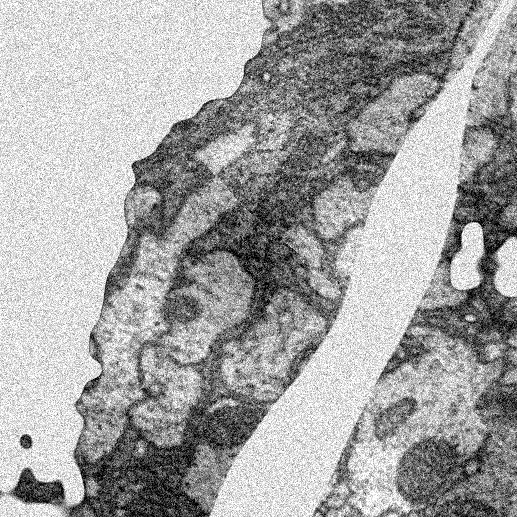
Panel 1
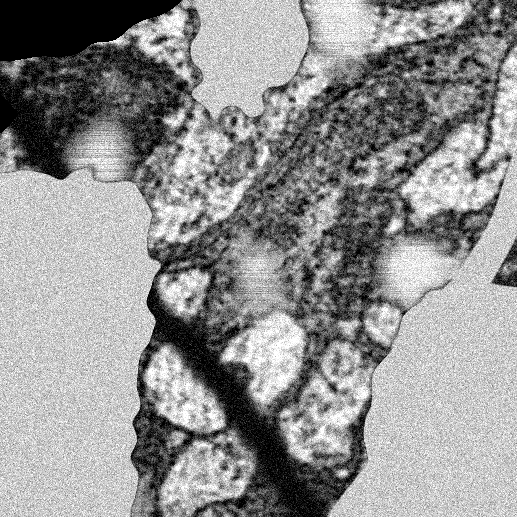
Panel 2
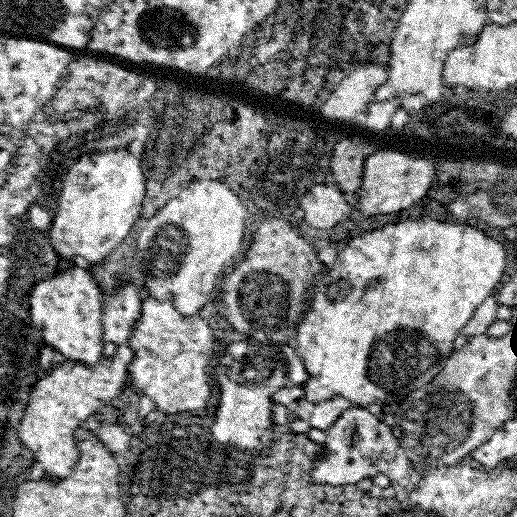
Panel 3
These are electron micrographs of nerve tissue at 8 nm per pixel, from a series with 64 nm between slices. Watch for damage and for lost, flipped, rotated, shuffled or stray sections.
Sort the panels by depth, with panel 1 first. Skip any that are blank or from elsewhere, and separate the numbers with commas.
1, 2, 3

